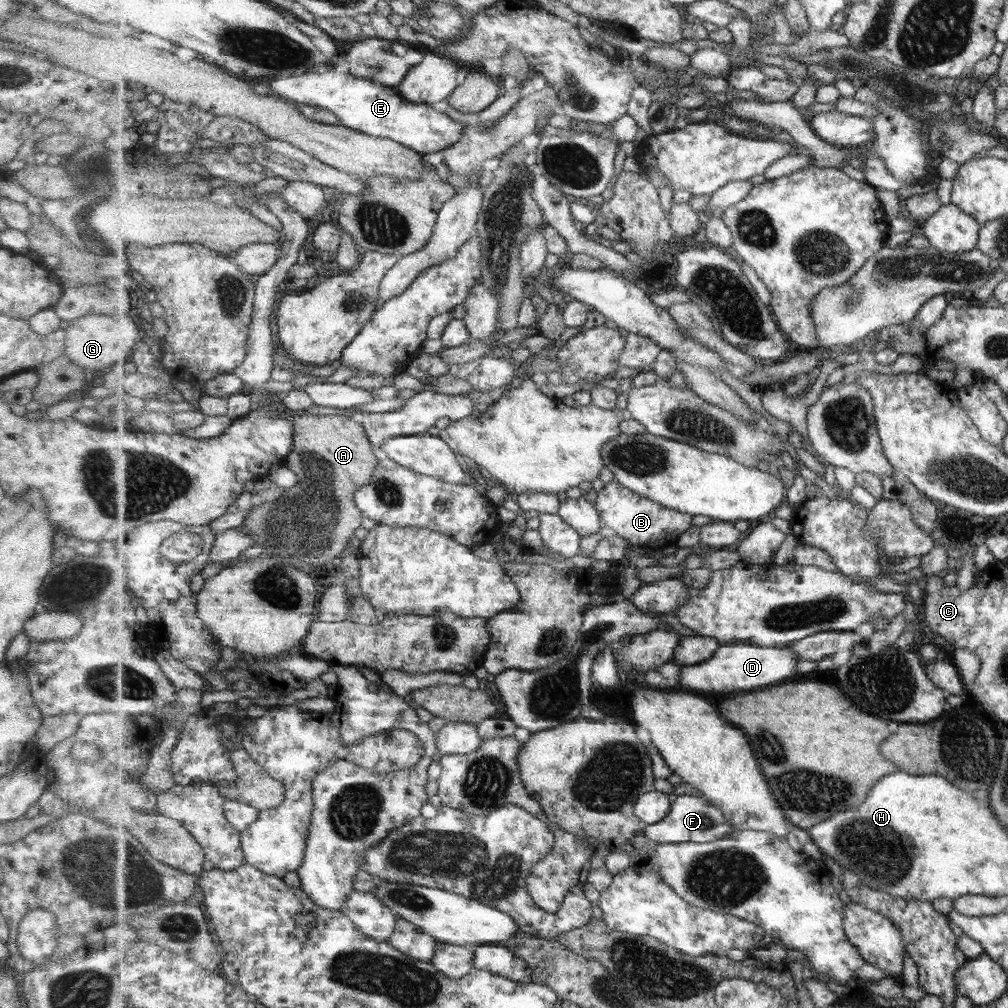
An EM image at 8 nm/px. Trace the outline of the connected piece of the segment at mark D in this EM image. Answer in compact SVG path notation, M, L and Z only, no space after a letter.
M747 641L722 644L714 655L705 662L687 665L682 668L679 684L683 688L693 690L713 690L713 692L745 692L755 691L785 682L795 676L795 664L800 658L788 647L755 646Z

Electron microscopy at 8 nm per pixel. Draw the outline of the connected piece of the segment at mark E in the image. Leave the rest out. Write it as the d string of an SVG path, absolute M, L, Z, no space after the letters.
M332 67L324 71L307 72L301 76L285 75L274 78L270 82L270 88L274 95L283 99L330 110L337 115L340 124L347 128L358 130L376 138L387 138L394 142L399 142L423 154L444 151L457 144L457 142L461 142L461 138L465 138L465 132L467 132L468 128L468 126L462 126L454 119L449 118L447 114L444 114L441 106L409 102L409 100L400 95L400 91L396 87L383 86L381 83L373 82L372 79L355 78L352 72L348 74L341 73L335 71Z

